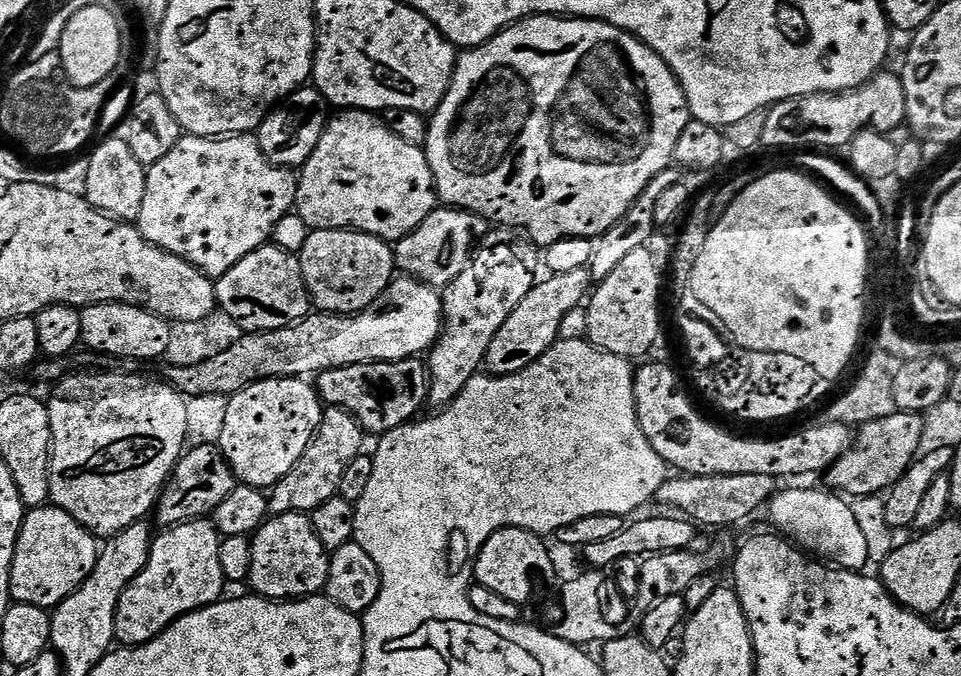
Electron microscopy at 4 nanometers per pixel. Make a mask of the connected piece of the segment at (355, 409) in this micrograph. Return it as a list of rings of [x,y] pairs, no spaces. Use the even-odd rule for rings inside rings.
[[[420,358],[331,368],[319,373],[318,380],[323,403],[345,408],[368,434],[383,434],[415,421],[420,414],[416,412],[423,410],[424,403],[429,403],[432,386],[428,365]]]

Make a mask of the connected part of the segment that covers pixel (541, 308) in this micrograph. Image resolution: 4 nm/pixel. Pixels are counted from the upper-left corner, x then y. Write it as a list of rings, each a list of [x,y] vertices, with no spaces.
[[[588,268],[570,270],[570,274],[552,274],[547,278],[549,280],[541,279],[532,287],[530,294],[526,294],[526,298],[522,298],[522,302],[514,306],[514,314],[510,314],[510,318],[502,322],[502,330],[494,334],[486,361],[487,371],[491,375],[518,374],[526,370],[526,366],[542,358],[542,354],[554,347],[561,337],[566,314],[581,307],[589,299],[590,289],[594,284]]]

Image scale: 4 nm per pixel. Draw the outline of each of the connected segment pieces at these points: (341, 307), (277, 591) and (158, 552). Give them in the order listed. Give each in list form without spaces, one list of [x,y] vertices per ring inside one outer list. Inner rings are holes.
[[[347,228],[309,231],[306,246],[298,255],[311,303],[315,307],[317,304],[324,314],[363,312],[387,290],[397,271],[394,248],[389,241]]]
[[[303,512],[273,515],[251,537],[252,565],[248,580],[251,591],[273,602],[298,600],[323,593],[328,586],[332,562],[311,519]]]
[[[211,519],[188,520],[184,524],[165,527],[164,532],[155,537],[146,566],[128,584],[128,589],[116,607],[116,635],[125,645],[135,646],[153,640],[173,624],[179,616],[207,608],[225,595],[224,570],[220,557],[221,534]]]

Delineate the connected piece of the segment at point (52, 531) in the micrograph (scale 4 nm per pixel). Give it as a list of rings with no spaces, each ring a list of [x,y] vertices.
[[[45,506],[31,509],[25,515],[16,553],[12,563],[12,598],[22,604],[37,604],[40,608],[55,609],[71,592],[76,591],[84,579],[94,570],[96,560],[100,557],[98,540],[84,525],[79,524],[64,508]]]

